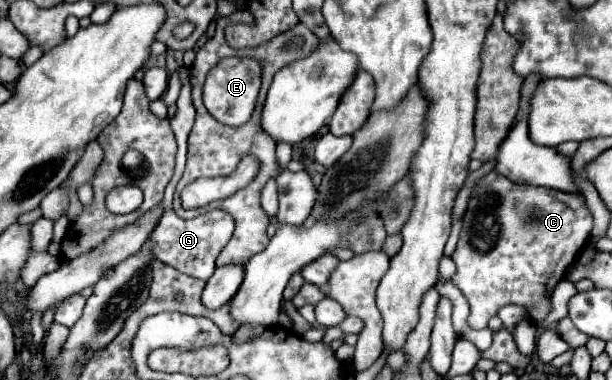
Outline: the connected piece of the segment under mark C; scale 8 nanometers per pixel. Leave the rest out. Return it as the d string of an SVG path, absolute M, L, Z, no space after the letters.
M491 171L473 189L463 217L463 229L451 259L457 265L451 281L471 305L469 327L485 329L489 319L509 303L531 309L535 323L551 311L551 293L565 279L571 263L587 245L593 217L583 195L547 187L517 185Z

